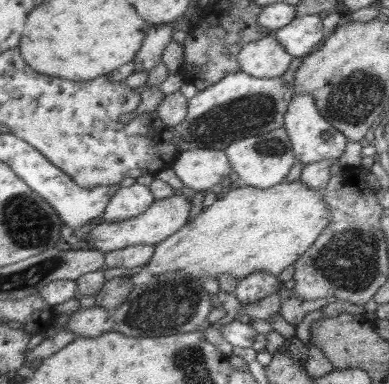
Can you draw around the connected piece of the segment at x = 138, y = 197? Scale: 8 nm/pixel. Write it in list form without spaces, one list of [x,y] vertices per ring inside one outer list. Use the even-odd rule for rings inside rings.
[[[136,182],[128,187],[121,187],[108,201],[101,221],[112,223],[136,217],[144,213],[154,200],[150,188],[146,185]]]

